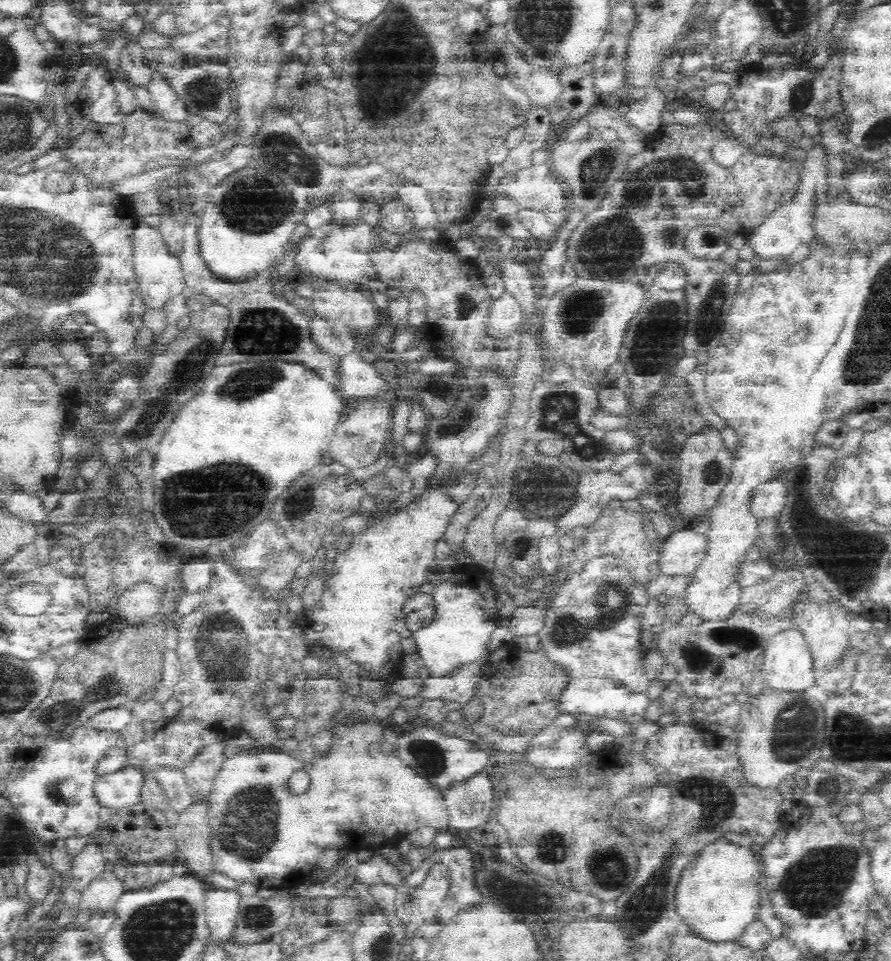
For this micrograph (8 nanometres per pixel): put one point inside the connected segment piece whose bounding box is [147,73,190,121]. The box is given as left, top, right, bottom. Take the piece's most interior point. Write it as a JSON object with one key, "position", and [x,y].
{"position":[168,106]}

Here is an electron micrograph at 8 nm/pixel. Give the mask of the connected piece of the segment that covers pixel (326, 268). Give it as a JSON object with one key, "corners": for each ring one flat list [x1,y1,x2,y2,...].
{"corners":[[361,217,351,225,332,220,320,228,308,230,298,246,300,252,296,254,295,279,303,274,314,275,320,280,338,281,350,287,365,290,366,282,376,279,376,267,372,265,372,259,370,259,371,251,374,249,370,232,372,232,372,226,366,224]]}

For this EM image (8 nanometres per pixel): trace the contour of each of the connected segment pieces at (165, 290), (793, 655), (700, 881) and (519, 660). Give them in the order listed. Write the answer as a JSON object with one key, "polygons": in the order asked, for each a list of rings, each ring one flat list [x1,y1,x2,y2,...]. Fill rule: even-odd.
{"polygons":[[[139,222,134,234,133,269,136,275,140,298,148,309,162,309,174,294,178,295,185,287,181,260,172,258,165,249,158,227,150,227,147,223]],[[791,627,784,632,780,632,780,634,776,634,776,636,772,636,770,642,766,644,762,658,764,664,758,669,757,677,764,680,766,689,800,694,800,692,808,690,810,686,814,686,814,682,816,682,816,680,810,680,814,661,805,638,800,634,800,629],[760,672,762,672,762,676,760,676],[774,678,780,678,780,680,774,680]],[[725,838,707,844,680,875,675,888,674,908,698,938,708,942,730,942,757,919,759,868,751,849,733,844]],[[512,644,503,645,483,660,475,691,476,698,482,702,482,714,474,719,507,735,532,737,562,714,556,708,556,698,568,680,569,676,548,662,542,651,523,652]]]}

